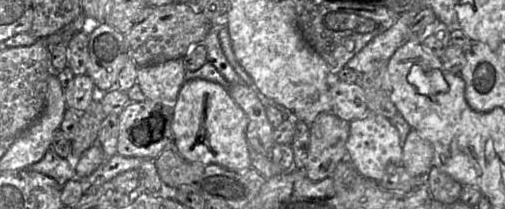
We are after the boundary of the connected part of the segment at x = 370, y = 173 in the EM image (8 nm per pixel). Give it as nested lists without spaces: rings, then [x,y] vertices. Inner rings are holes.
[[[368,110],[363,117],[352,120],[349,127],[346,142],[347,158],[361,175],[380,181],[388,165],[401,163],[403,145],[400,142],[399,132],[390,119]]]

